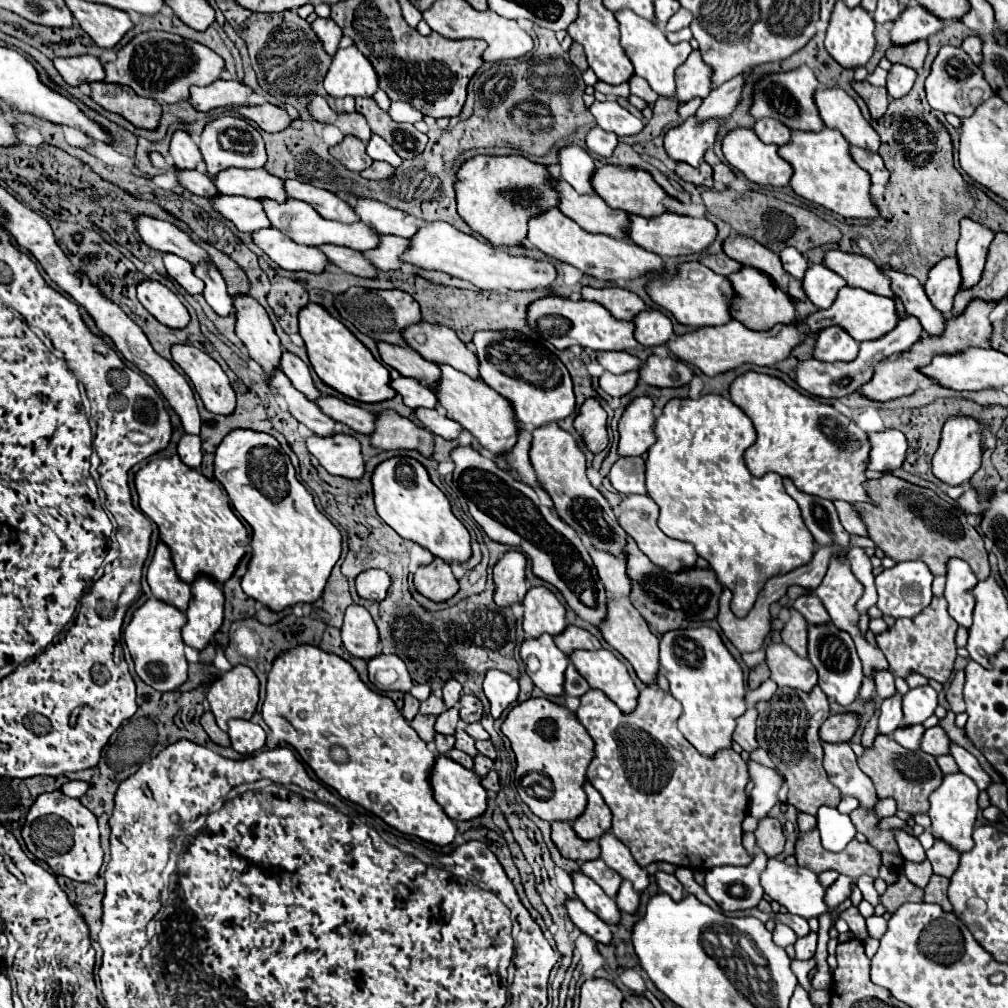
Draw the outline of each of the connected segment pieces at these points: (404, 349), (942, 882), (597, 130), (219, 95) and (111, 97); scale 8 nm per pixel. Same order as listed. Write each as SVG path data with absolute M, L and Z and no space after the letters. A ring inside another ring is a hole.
M376 342L380 358L384 364L398 370L402 376L410 376L420 380L420 384L432 388L440 378L440 368L428 360L424 360L416 350L408 346L392 346L384 342Z
M934 874L928 882L928 886L924 888L924 902L934 902L934 904L942 906L946 912L952 912L952 904L948 902L948 896L946 896L948 884L950 884L948 878Z
M598 124L590 128L590 132L586 134L586 146L588 150L592 150L596 156L610 156L612 150L616 148L618 144L618 138L610 132L604 132Z
M214 80L208 86L192 86L190 88L190 104L200 110L208 112L218 106L242 106L246 104L246 98L252 94L252 90L236 80Z
M92 82L90 98L108 112L124 116L136 128L156 130L162 116L162 106L152 98L138 96L132 88L108 82Z

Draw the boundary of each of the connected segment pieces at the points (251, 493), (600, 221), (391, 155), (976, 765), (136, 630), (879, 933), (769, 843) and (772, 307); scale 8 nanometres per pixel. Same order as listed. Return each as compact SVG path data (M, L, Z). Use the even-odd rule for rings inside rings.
M230 432L216 450L214 476L228 492L232 506L252 528L252 560L248 564L246 576L242 578L242 588L246 596L264 604L272 612L282 612L294 604L314 604L322 596L326 580L342 554L342 534L316 508L312 494L298 482L296 470L288 454L280 450L278 440L264 432Z
M550 178L550 184L556 188L558 196L560 196L560 204L558 204L558 210L572 218L574 222L578 222L578 226L582 226L584 230L588 232L594 232L594 234L608 234L612 238L624 238L628 240L628 236L624 234L624 228L628 226L628 214L626 212L618 212L618 210L612 210L598 194L594 196L580 196L570 184L566 184L564 180L560 178Z
M372 134L372 140L368 142L366 150L368 150L368 156L370 156L372 160L388 162L388 164L394 166L394 168L398 168L398 166L404 162L404 160L394 152L394 148L392 148L384 138L380 138L380 136L376 136L376 134Z
M952 744L952 756L954 756L956 764L960 766L960 772L964 772L968 778L972 778L972 780L976 782L978 790L988 790L988 786L992 784L992 780L990 780L990 776L982 770L980 762L978 762L968 750L964 750L962 746Z
M150 598L144 606L140 606L134 612L132 622L124 630L124 642L134 660L136 674L140 676L142 682L146 682L158 692L172 692L186 682L188 662L184 658L184 642L180 636L184 624L186 624L184 612L156 598Z
M870 916L866 920L866 924L868 924L868 934L872 938L880 940L884 936L884 932L886 932L886 920L884 920L884 916Z
M762 818L758 828L756 828L756 844L758 848L768 856L774 858L784 850L786 838L784 838L784 830L782 824L776 818Z
M742 266L740 272L734 272L732 276L728 276L728 282L732 284L732 290L736 292L736 300L730 304L732 318L738 322L744 322L746 328L770 330L778 322L790 324L796 318L794 302L780 288L776 288L776 284L772 284L768 276L764 276L762 272L756 272L756 268Z

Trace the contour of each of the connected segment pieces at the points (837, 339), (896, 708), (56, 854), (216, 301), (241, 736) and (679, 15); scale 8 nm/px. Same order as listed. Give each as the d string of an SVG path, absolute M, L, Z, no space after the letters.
M830 326L818 334L812 358L820 362L852 362L858 354L858 342L852 340L842 328Z
M902 694L882 700L880 706L880 734L890 736L896 728L902 726Z
M60 790L40 794L32 804L26 824L22 828L26 848L42 862L46 862L54 874L62 874L76 882L92 882L102 866L102 846L98 834L96 816L80 804L80 800L64 796Z
M198 264L194 268L194 272L206 284L204 298L212 306L212 310L218 316L230 316L230 314L234 314L232 296L226 290L226 282L224 282L222 274L214 266L208 266L208 264Z
M230 720L230 740L232 740L232 748L238 754L252 754L256 750L260 750L266 742L266 732L250 722L250 720Z
M680 8L680 10L678 10L678 12L668 20L666 30L668 30L668 32L676 32L676 30L682 30L682 28L690 26L690 22L692 22L692 12Z

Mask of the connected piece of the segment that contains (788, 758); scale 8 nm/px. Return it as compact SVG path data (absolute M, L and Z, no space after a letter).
M816 686L810 694L792 688L778 688L768 702L758 702L758 720L756 720L756 738L760 748L770 752L772 762L786 778L790 792L788 804L800 812L816 816L820 806L836 808L840 802L840 790L836 790L824 768L822 768L822 742L818 738L820 724L828 718L828 698Z

